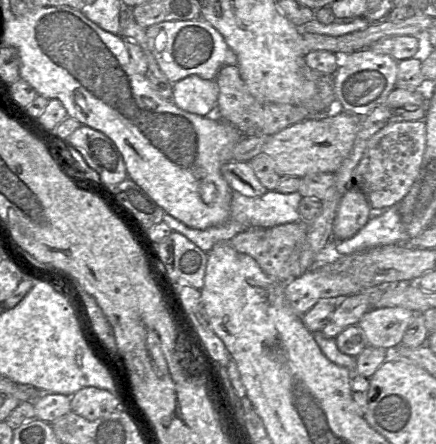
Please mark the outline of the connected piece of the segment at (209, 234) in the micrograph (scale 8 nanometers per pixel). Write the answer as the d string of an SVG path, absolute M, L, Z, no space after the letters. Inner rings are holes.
M274 190L267 191L259 197L247 197L237 192L233 192L229 216L226 221L219 225L207 229L194 229L186 226L167 213L163 216L163 222L174 232L182 234L205 253L208 253L215 244L229 241L235 235L250 228L270 228L299 221L301 216L298 207L301 199L302 196L298 192L284 194Z

